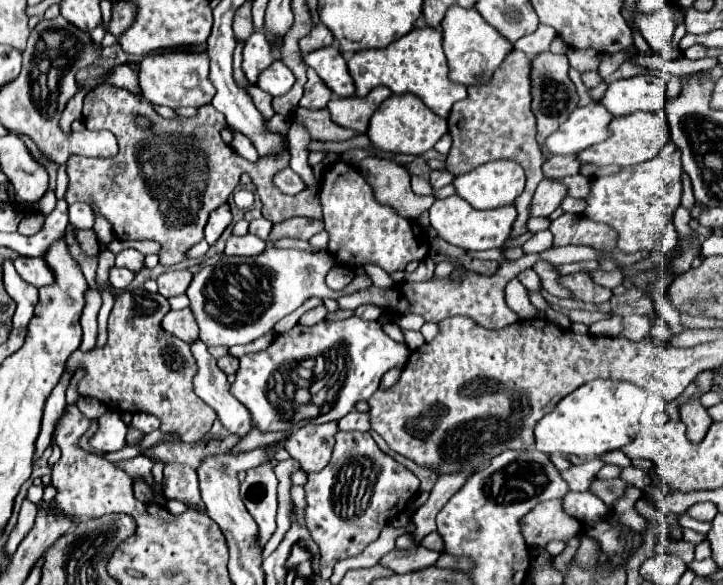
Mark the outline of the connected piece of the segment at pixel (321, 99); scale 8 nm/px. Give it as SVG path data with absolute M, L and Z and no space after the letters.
M307 69L307 83L305 83L305 93L299 101L299 107L307 107L307 109L325 109L329 99L331 99L333 91L329 91L329 87L325 87L319 79L319 75L313 69Z

